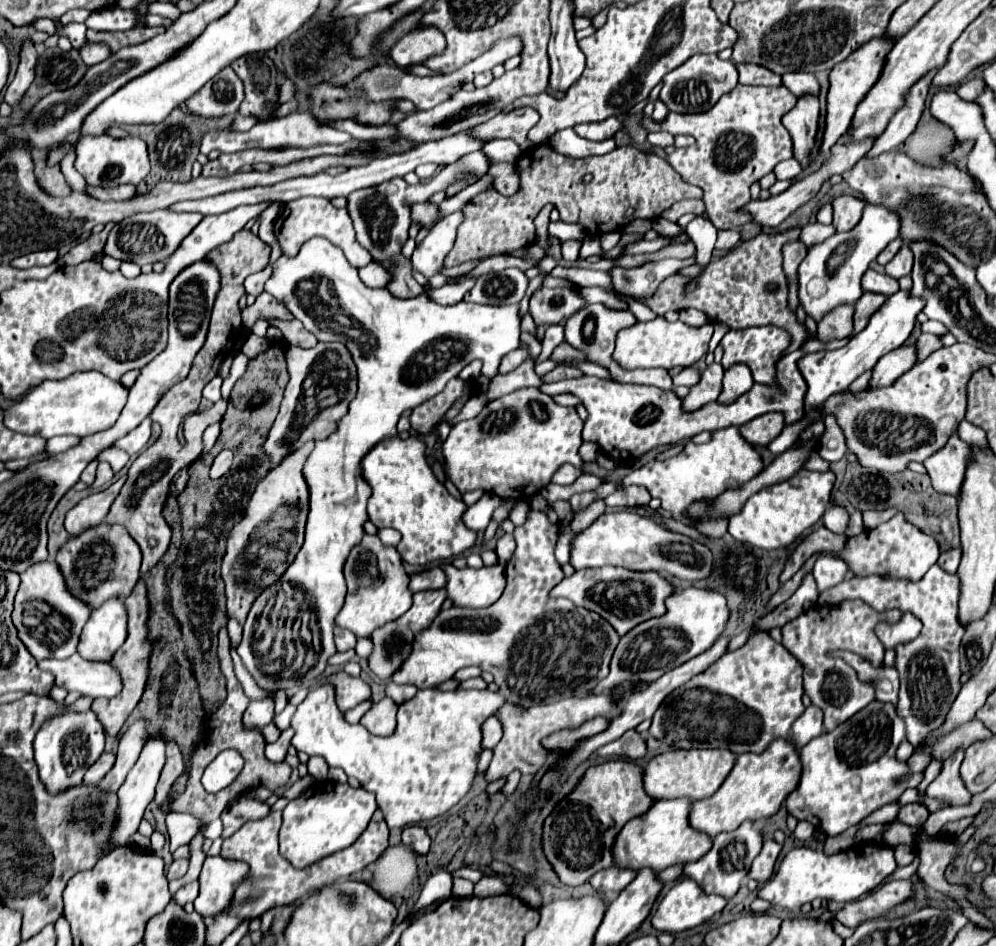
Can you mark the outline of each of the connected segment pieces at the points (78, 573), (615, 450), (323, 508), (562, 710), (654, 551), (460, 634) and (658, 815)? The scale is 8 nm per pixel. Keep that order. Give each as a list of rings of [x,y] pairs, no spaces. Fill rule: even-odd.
[[[101,523],[89,529],[87,533],[81,533],[79,537],[67,541],[57,553],[57,565],[61,569],[69,593],[87,603],[91,609],[97,609],[107,599],[125,599],[127,595],[131,595],[139,579],[141,549],[129,537],[127,529],[121,529],[121,525]]]
[[[793,351],[779,359],[775,383],[763,385],[755,383],[747,393],[739,395],[733,403],[711,401],[697,411],[683,411],[683,399],[675,395],[675,391],[663,391],[645,385],[623,385],[615,381],[605,381],[597,377],[581,377],[581,379],[565,379],[557,383],[541,385],[541,391],[547,395],[571,393],[579,397],[589,413],[583,427],[583,441],[595,441],[607,455],[615,461],[629,461],[645,455],[655,447],[663,447],[669,443],[685,441],[695,437],[701,431],[717,431],[731,425],[743,425],[763,413],[781,411],[789,421],[797,421],[803,409],[803,397],[807,391],[805,379],[797,369],[797,359],[803,357],[801,351]]]
[[[321,237],[309,239],[301,247],[297,257],[281,255],[273,265],[273,275],[265,283],[265,291],[271,293],[277,301],[281,301],[293,313],[293,317],[299,319],[305,325],[305,329],[311,331],[319,341],[343,343],[353,355],[359,373],[359,391],[349,405],[349,413],[341,419],[341,425],[337,425],[337,431],[333,435],[329,435],[325,441],[315,443],[315,449],[311,451],[303,467],[303,477],[309,487],[309,517],[305,543],[297,553],[293,565],[285,571],[283,579],[277,585],[265,589],[265,593],[261,593],[261,597],[257,597],[257,601],[253,603],[253,609],[249,611],[247,623],[243,627],[243,641],[237,647],[243,665],[253,675],[257,685],[267,693],[273,693],[277,689],[307,685],[309,681],[317,679],[323,673],[327,659],[337,651],[333,641],[335,617],[341,611],[347,593],[343,565],[349,557],[349,551],[363,539],[363,525],[365,521],[369,521],[365,505],[371,495],[371,487],[365,483],[361,475],[359,463],[363,455],[373,447],[373,443],[379,443],[383,437],[397,435],[395,427],[401,413],[441,393],[443,387],[451,379],[455,379],[461,373],[461,369],[471,361],[481,359],[485,363],[485,375],[493,377],[501,357],[519,347],[521,319],[517,305],[491,307],[469,305],[463,301],[455,305],[435,303],[429,297],[429,285],[425,285],[425,291],[413,299],[399,299],[383,287],[367,287],[359,279],[357,269],[349,265],[343,251]],[[279,593],[285,597],[285,601],[275,605],[275,597]]]
[[[609,693],[601,695],[585,695],[585,697],[567,697],[549,699],[535,704],[533,709],[513,709],[513,705],[505,703],[497,715],[501,715],[501,721],[505,725],[505,735],[497,743],[493,761],[487,769],[487,779],[495,781],[499,777],[509,775],[513,769],[521,769],[521,773],[537,773],[543,769],[555,755],[543,747],[543,739],[557,733],[557,731],[573,731],[581,727],[585,721],[593,717],[605,717],[605,719],[615,719],[621,713],[621,703],[613,701]]]
[[[609,511],[599,515],[587,529],[577,533],[571,541],[571,565],[585,567],[625,567],[633,571],[657,571],[685,581],[709,579],[713,573],[713,553],[707,545],[693,541],[687,535],[669,531],[653,519],[635,511]]]
[[[531,511],[525,525],[513,531],[517,549],[505,567],[507,587],[503,595],[485,609],[451,607],[441,611],[431,627],[419,631],[413,641],[413,649],[405,663],[393,673],[395,683],[413,683],[419,689],[433,687],[455,675],[463,667],[481,667],[497,673],[497,669],[509,669],[509,649],[513,641],[525,633],[525,629],[549,611],[549,591],[563,580],[563,571],[553,555],[557,543],[557,525],[551,525],[543,511]]]
[[[677,799],[677,801],[653,801],[647,813],[633,817],[623,825],[623,829],[617,833],[615,843],[611,847],[613,863],[621,869],[651,869],[655,873],[671,867],[671,865],[685,865],[699,857],[703,857],[709,851],[711,839],[705,837],[705,833],[693,833],[687,823],[691,801]]]

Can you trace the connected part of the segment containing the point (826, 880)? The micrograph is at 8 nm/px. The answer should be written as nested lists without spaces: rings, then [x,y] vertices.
[[[867,843],[865,847],[853,847],[831,857],[809,847],[799,847],[789,853],[793,853],[789,863],[785,865],[783,859],[773,879],[759,889],[761,899],[779,905],[787,911],[799,911],[803,903],[809,903],[813,899],[831,899],[841,903],[855,901],[861,895],[869,893],[875,885],[879,885],[887,875],[891,875],[897,869],[893,849],[873,843]]]

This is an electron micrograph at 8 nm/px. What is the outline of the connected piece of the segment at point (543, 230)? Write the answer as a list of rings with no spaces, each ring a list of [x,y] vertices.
[[[547,204],[541,209],[541,213],[535,218],[535,228],[536,228],[536,237],[537,245],[541,245],[545,249],[545,241],[549,237],[548,225],[550,222],[550,213],[554,206],[552,204]]]

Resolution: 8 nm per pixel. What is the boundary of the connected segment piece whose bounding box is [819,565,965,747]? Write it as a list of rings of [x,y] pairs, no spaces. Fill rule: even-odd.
[[[933,565],[925,577],[917,583],[899,579],[883,579],[883,577],[851,577],[825,593],[819,595],[819,603],[837,603],[845,597],[863,599],[877,611],[887,611],[897,607],[901,611],[911,611],[923,621],[921,637],[913,639],[911,643],[899,645],[895,667],[901,677],[901,691],[899,691],[899,713],[905,717],[907,739],[917,747],[925,735],[941,725],[945,713],[949,711],[951,703],[959,693],[959,645],[965,629],[957,619],[957,599],[959,599],[959,581],[955,575],[945,573],[939,565]]]

